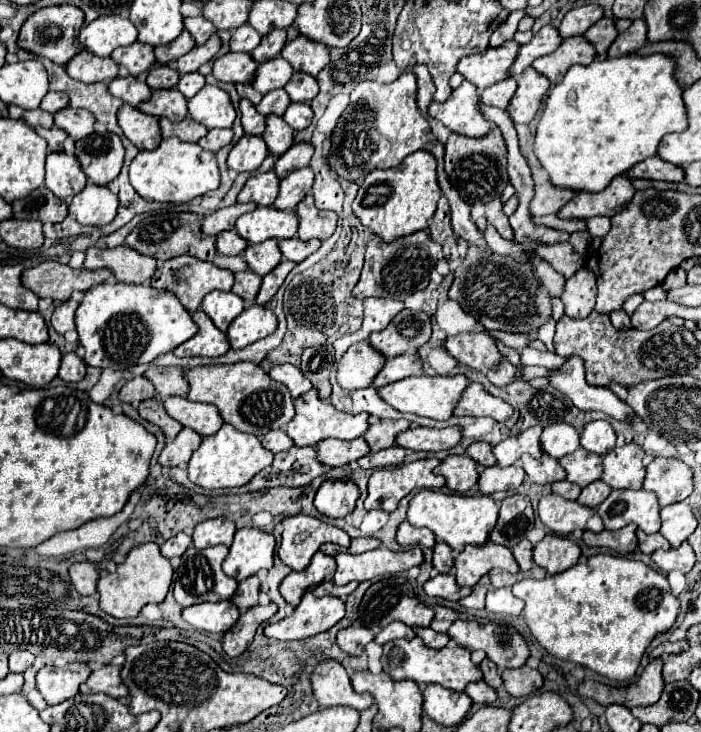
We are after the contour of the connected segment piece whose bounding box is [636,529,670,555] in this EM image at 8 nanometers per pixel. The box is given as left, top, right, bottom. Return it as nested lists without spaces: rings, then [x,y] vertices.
[[[638,529],[636,535],[638,535],[638,547],[640,547],[640,551],[646,553],[646,555],[652,555],[656,549],[668,549],[668,547],[670,547],[670,543],[668,543],[660,533],[646,535],[644,531]]]

